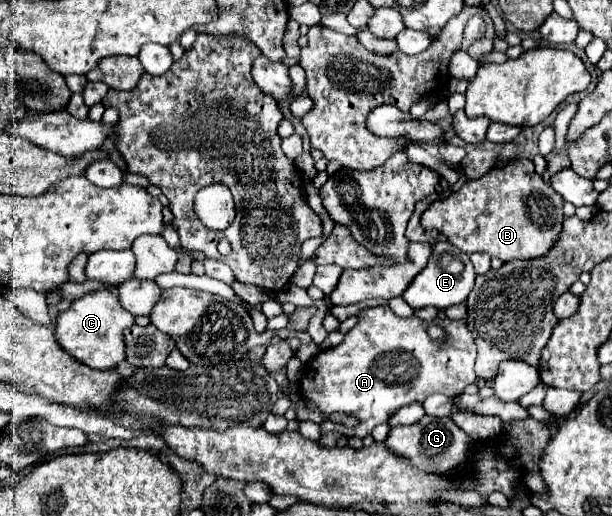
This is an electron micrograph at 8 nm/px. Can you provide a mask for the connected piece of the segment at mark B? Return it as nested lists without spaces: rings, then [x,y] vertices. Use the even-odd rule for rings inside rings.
[[[516,158],[482,178],[468,180],[446,200],[432,202],[420,216],[422,228],[440,230],[462,252],[486,252],[502,262],[548,254],[562,230],[562,220],[560,194],[534,172],[534,164],[528,158]]]

